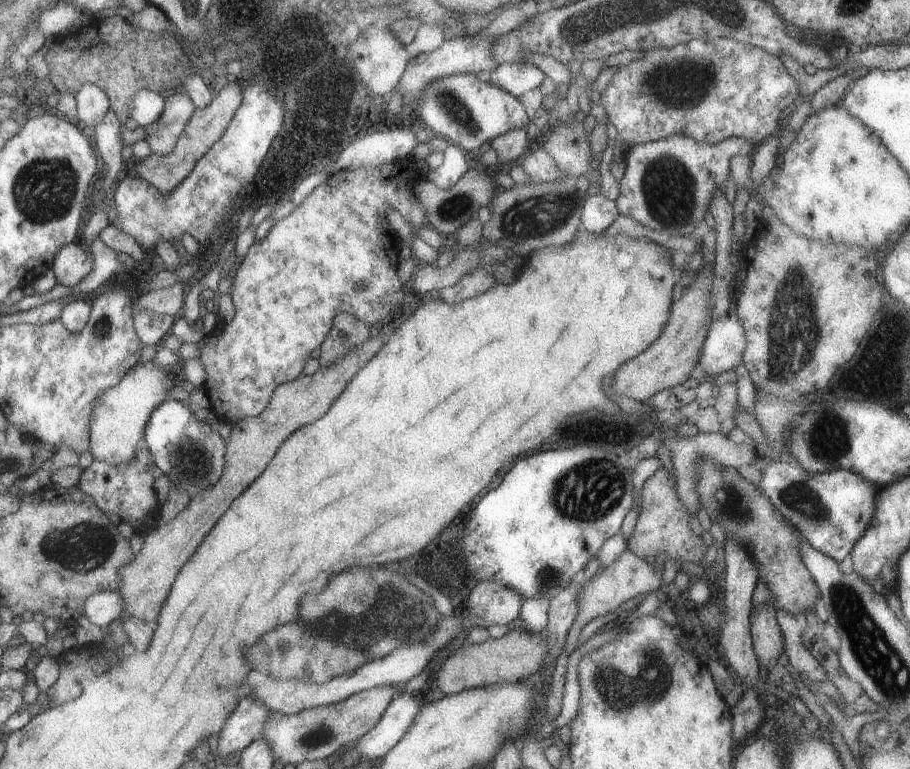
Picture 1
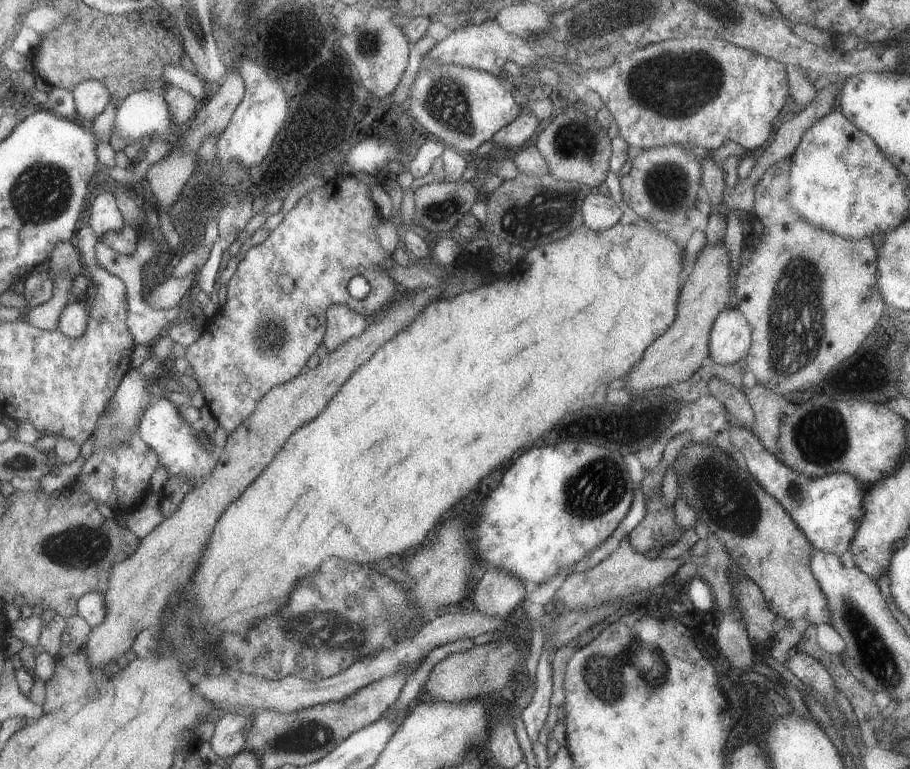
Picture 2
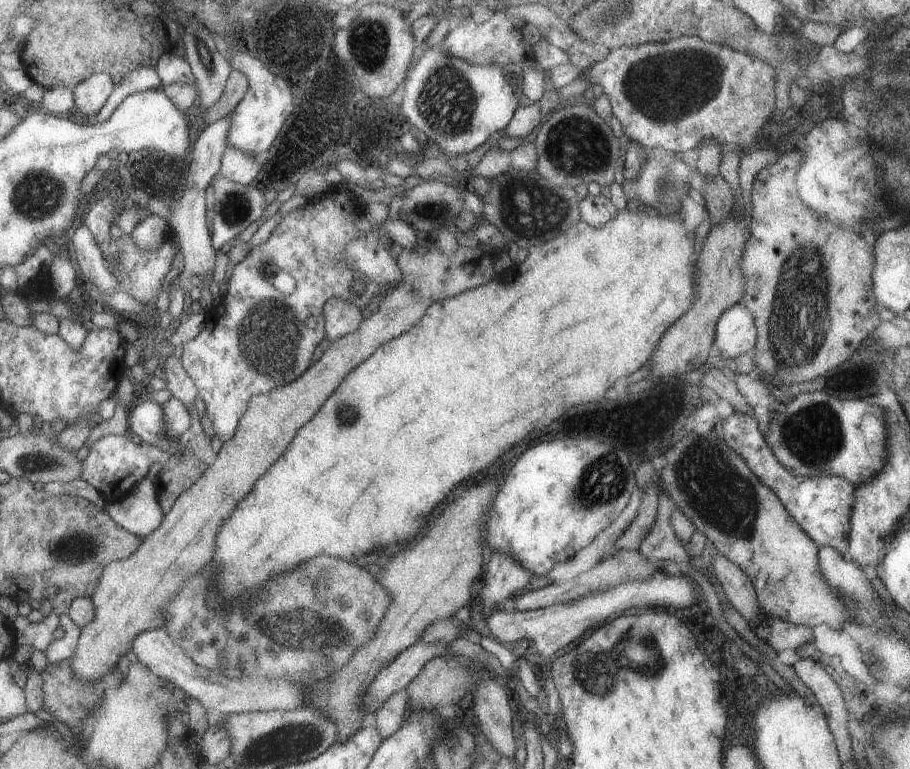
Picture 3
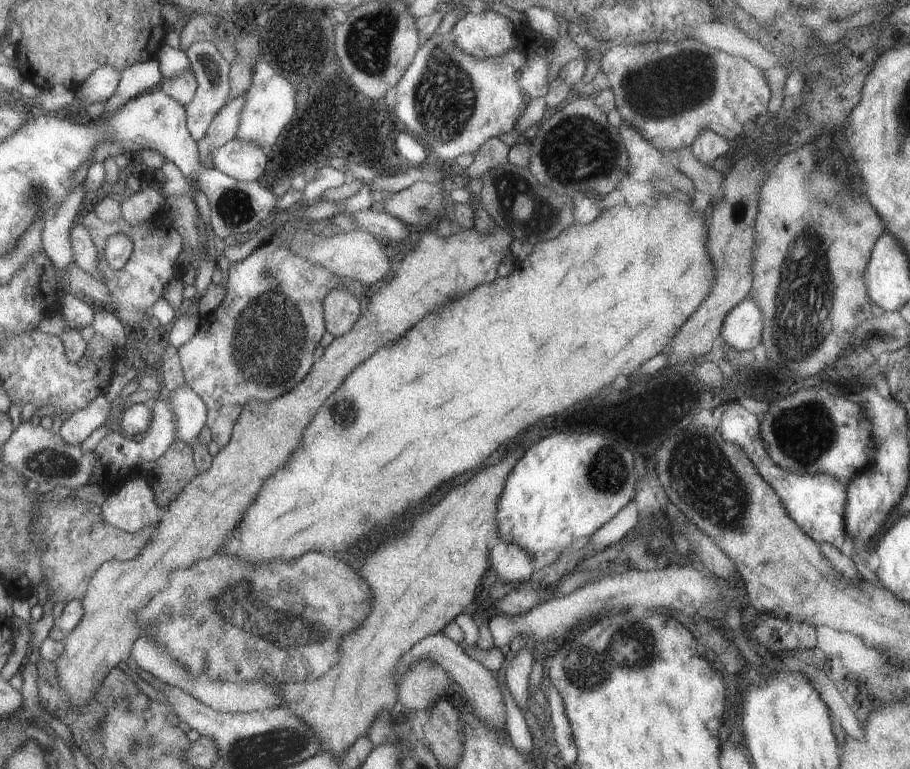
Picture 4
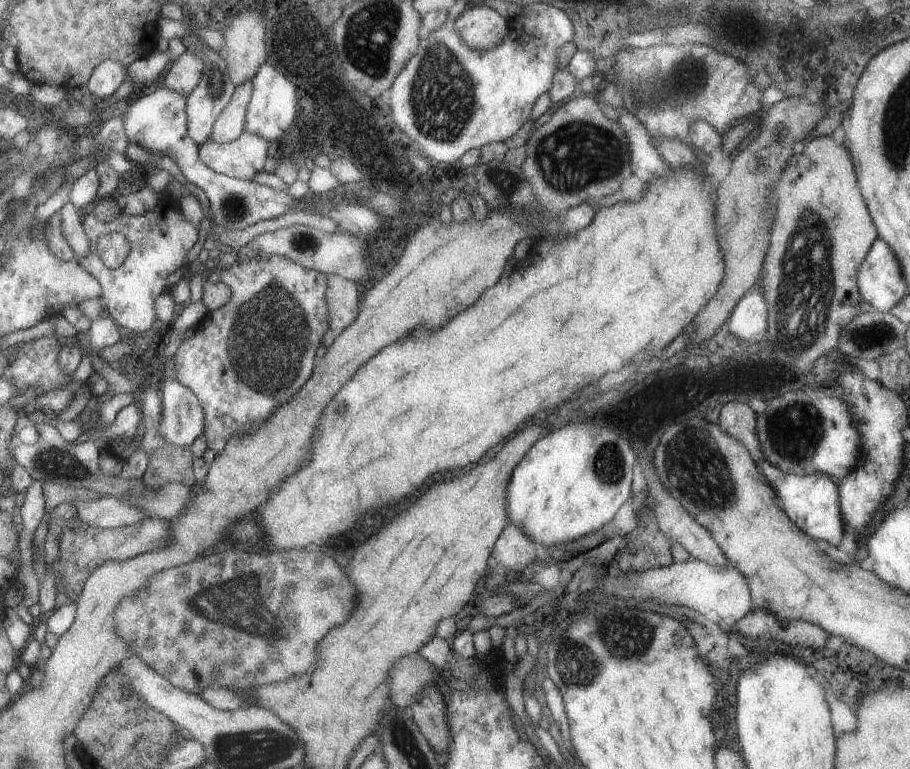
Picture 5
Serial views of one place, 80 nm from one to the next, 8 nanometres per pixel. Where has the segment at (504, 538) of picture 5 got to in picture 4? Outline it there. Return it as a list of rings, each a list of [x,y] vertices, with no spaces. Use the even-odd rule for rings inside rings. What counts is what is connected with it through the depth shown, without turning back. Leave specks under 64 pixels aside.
[[[500,541],[491,548],[488,557],[489,568],[492,568],[496,580],[501,583],[525,582],[534,571],[531,565],[533,557],[513,543]]]

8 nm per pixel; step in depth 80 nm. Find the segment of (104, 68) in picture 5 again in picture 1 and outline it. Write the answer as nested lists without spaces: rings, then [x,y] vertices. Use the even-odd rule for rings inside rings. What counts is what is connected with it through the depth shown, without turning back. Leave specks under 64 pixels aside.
[[[85,83],[77,94],[75,120],[82,126],[96,127],[103,120],[105,113],[110,110],[107,95],[94,84]]]

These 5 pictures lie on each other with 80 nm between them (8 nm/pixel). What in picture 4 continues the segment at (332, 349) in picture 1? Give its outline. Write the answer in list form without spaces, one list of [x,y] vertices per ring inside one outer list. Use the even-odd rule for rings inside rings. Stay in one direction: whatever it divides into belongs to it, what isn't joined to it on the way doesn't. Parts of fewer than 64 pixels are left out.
[[[331,289],[322,300],[324,328],[331,336],[341,336],[351,330],[363,313],[363,302],[347,289]]]

